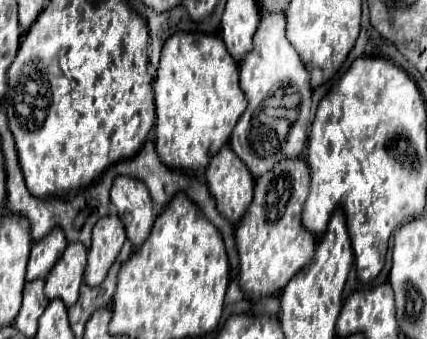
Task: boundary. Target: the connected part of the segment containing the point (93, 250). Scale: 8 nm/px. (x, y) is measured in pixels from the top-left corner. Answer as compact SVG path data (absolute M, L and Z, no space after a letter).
M109 214L97 220L93 228L93 242L89 248L87 268L83 272L83 282L89 286L97 286L105 280L109 266L119 254L125 242L125 228L117 214Z

